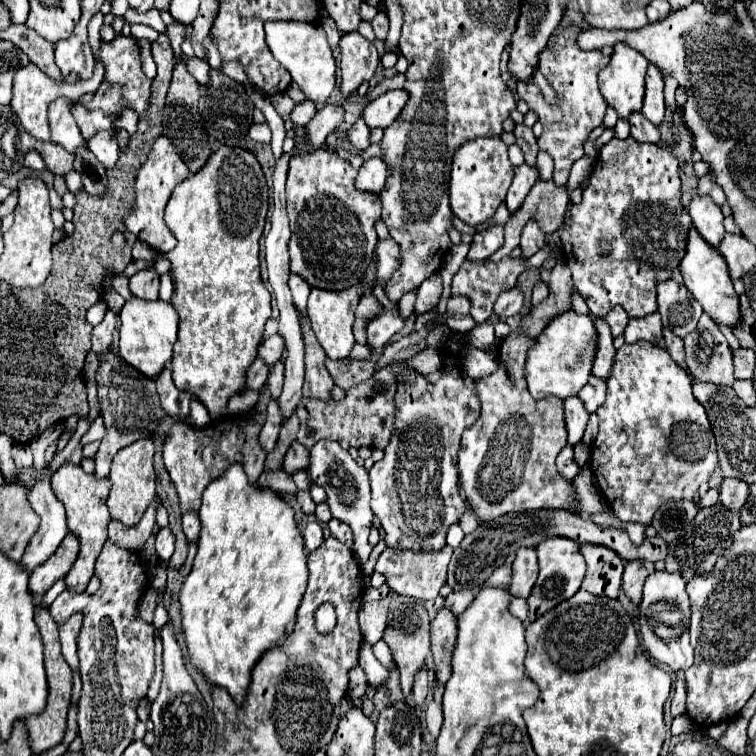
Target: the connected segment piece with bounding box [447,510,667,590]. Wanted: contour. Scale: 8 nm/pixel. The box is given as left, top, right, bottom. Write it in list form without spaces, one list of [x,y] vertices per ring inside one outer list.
[[[533,510],[533,512],[515,512],[515,514],[505,514],[493,522],[481,522],[481,526],[467,534],[463,538],[463,542],[455,548],[453,558],[449,562],[447,568],[447,586],[451,586],[453,590],[475,590],[479,588],[495,568],[499,568],[505,558],[523,548],[523,546],[537,546],[539,542],[553,538],[553,536],[565,536],[569,540],[575,540],[579,544],[599,544],[599,546],[607,546],[609,550],[615,550],[625,562],[627,560],[649,560],[649,562],[657,562],[657,560],[665,560],[667,556],[667,544],[663,542],[663,538],[653,536],[653,538],[645,538],[645,542],[641,546],[635,546],[629,536],[623,530],[617,528],[605,528],[599,526],[595,522],[591,522],[589,518],[585,520],[579,514],[571,514],[567,510]]]

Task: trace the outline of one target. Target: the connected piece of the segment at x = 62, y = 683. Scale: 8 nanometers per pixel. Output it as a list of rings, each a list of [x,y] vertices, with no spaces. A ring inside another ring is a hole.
[[[35,608],[35,622],[39,626],[41,632],[41,640],[45,646],[45,662],[47,662],[47,680],[49,680],[49,700],[47,700],[47,708],[43,714],[39,716],[31,716],[25,720],[27,732],[29,732],[29,742],[31,742],[31,750],[33,754],[43,754],[51,748],[55,748],[57,744],[61,744],[63,736],[65,736],[65,728],[67,728],[67,708],[71,704],[71,690],[73,690],[73,680],[71,680],[71,668],[65,662],[63,654],[61,654],[61,644],[59,644],[59,632],[57,632],[57,624],[51,618],[49,610],[45,608]]]

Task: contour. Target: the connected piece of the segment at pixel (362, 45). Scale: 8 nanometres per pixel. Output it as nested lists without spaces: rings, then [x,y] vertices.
[[[359,32],[343,34],[341,42],[341,96],[347,100],[363,82],[375,76],[379,66],[379,54],[373,42],[365,40]]]

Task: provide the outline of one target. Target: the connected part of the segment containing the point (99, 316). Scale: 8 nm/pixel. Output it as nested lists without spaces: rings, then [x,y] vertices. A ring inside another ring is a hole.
[[[99,300],[95,306],[91,306],[87,310],[87,322],[93,324],[93,326],[97,326],[105,318],[105,312],[107,312],[107,302],[105,300]]]

